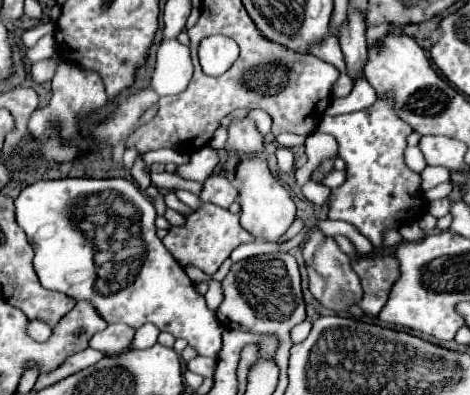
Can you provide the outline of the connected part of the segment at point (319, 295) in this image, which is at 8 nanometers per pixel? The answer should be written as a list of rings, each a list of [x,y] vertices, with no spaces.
[[[315,228],[303,246],[303,258],[309,270],[309,290],[325,308],[333,312],[345,312],[349,306],[361,300],[361,284],[357,274],[351,270],[351,260],[339,250],[331,236],[325,236]]]

